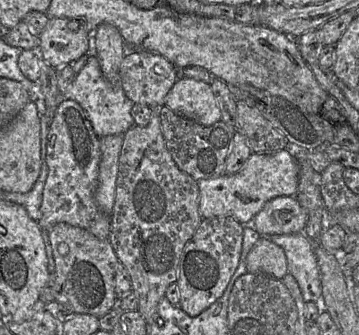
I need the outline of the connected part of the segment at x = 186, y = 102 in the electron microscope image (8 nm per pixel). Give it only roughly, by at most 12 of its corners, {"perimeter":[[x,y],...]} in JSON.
{"perimeter":[[178,78],[165,106],[202,126],[221,120],[211,86]]}

